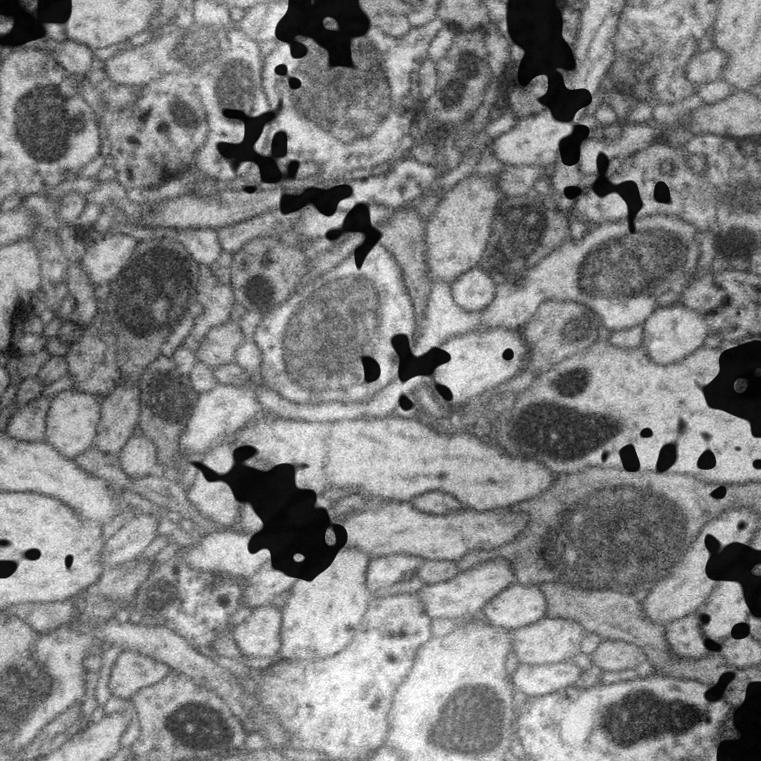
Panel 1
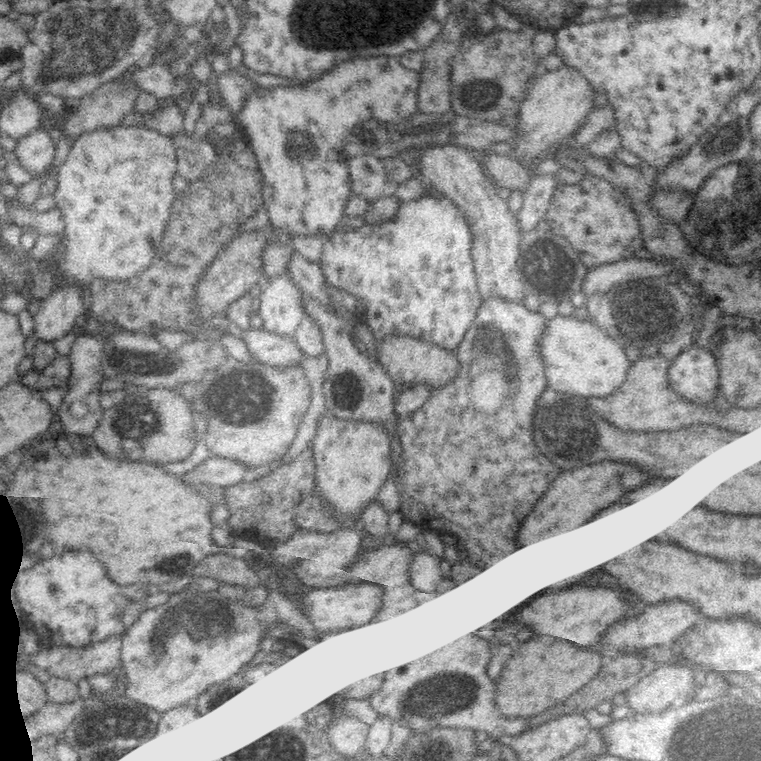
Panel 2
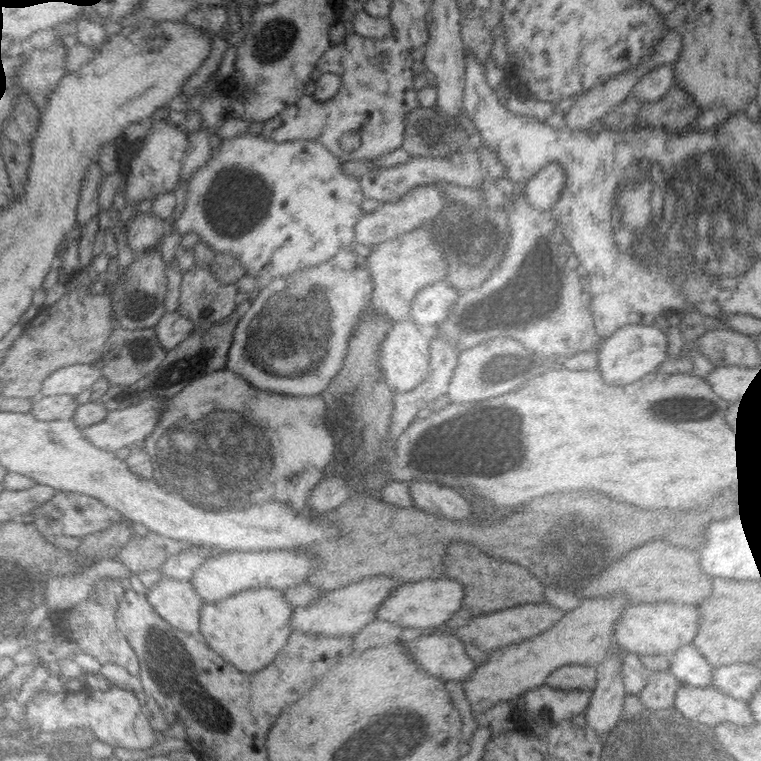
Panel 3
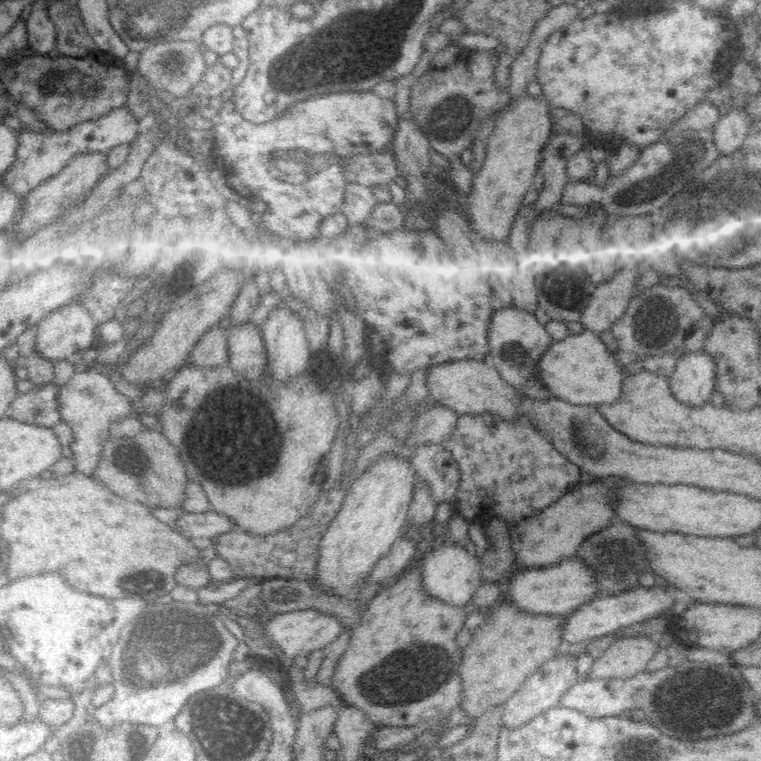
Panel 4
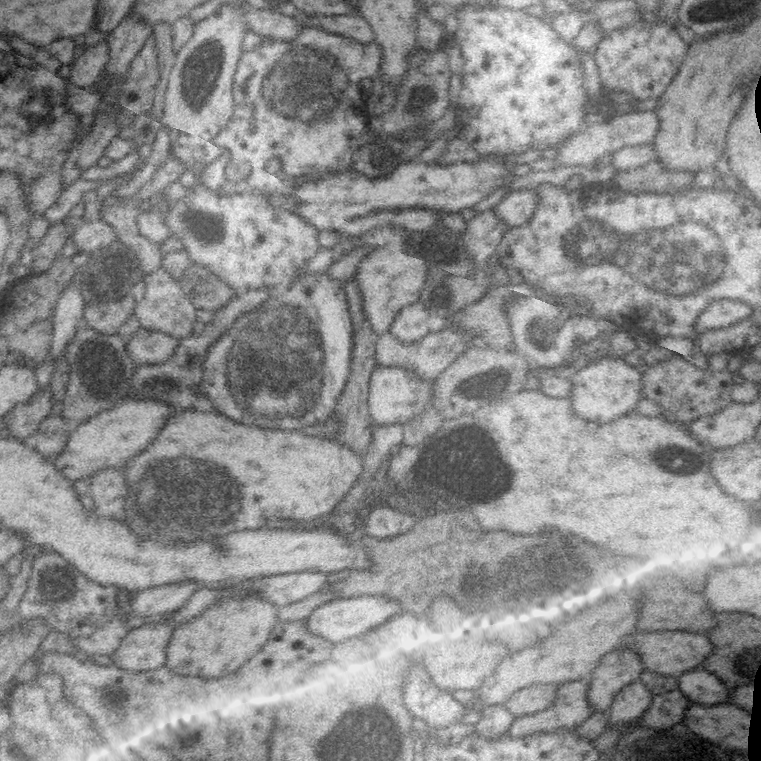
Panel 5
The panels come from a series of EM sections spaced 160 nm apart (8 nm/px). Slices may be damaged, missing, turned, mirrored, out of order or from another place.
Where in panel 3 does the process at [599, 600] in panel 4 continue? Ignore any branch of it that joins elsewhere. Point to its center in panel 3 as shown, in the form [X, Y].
[426, 604]

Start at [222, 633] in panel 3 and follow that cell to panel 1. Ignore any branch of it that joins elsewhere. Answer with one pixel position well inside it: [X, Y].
[325, 609]

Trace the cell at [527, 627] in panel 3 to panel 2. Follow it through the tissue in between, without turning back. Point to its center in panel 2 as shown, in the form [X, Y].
[537, 750]

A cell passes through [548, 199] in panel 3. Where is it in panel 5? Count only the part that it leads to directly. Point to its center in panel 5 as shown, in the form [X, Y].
[518, 207]

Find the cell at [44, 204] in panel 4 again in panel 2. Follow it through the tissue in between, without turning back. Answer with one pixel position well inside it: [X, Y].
[106, 108]

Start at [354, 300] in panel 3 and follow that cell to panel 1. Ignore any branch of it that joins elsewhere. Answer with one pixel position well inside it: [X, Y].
[343, 337]

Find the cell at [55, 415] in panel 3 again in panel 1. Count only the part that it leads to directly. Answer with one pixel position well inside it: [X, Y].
[120, 412]

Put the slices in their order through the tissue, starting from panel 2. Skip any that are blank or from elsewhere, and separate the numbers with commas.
2, 4, 1, 5, 3

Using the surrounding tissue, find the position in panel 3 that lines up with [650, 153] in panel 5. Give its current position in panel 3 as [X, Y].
[696, 66]

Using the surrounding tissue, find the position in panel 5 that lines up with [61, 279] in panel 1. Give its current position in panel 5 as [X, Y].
[26, 252]

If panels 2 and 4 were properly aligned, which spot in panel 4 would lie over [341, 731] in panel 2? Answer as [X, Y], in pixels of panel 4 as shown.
[314, 699]

